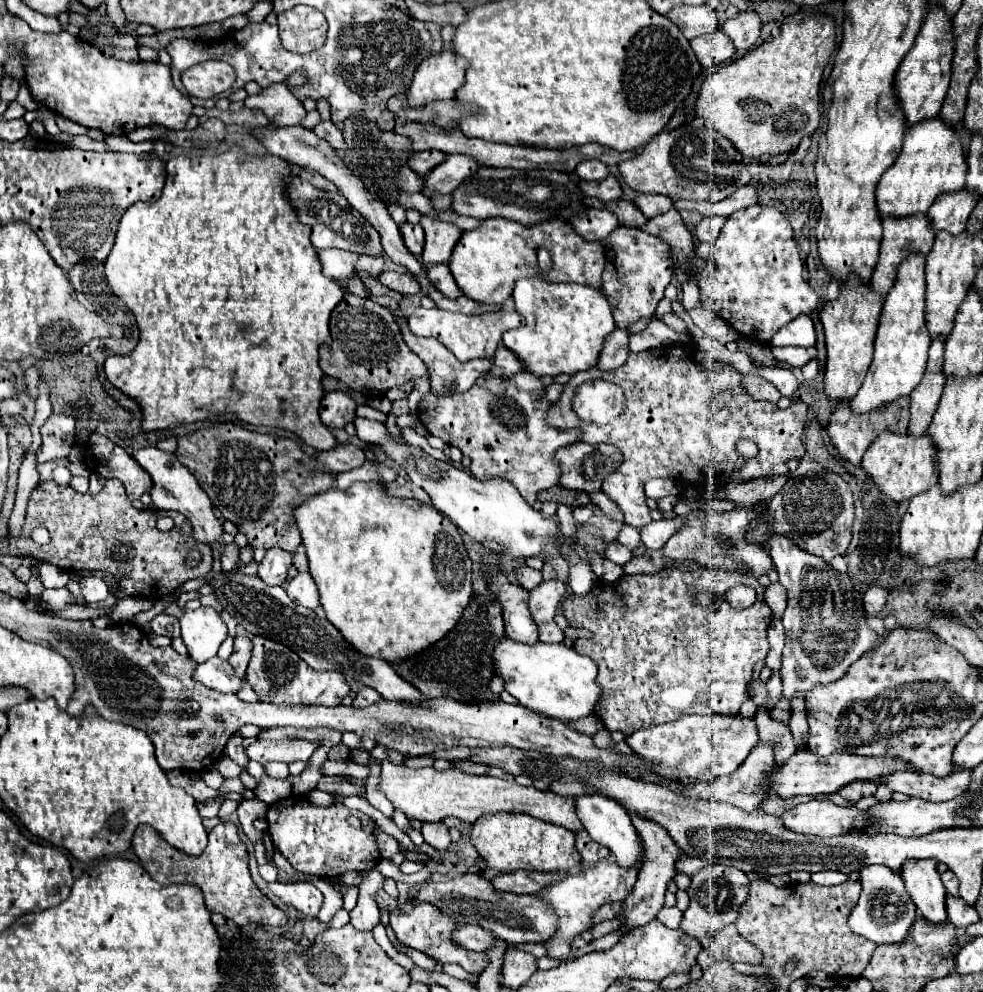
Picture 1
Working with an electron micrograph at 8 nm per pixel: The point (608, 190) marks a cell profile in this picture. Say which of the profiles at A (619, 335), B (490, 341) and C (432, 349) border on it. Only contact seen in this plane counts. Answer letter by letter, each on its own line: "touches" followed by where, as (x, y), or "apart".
A: apart
B: apart
C: apart

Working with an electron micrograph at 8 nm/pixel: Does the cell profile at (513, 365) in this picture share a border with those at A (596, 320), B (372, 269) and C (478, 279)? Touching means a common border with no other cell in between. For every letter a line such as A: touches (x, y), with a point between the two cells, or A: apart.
A: touches (515, 354)
B: apart
C: apart

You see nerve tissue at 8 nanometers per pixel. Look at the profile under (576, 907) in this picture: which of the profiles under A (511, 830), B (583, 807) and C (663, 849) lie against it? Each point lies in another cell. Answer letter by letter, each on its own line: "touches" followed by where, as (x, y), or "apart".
A: touches (570, 871)
B: touches (625, 866)
C: touches (634, 884)

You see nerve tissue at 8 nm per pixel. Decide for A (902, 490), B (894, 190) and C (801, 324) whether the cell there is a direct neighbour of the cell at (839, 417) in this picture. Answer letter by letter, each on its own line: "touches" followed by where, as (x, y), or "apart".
A: touches (875, 439)
B: apart
C: apart

